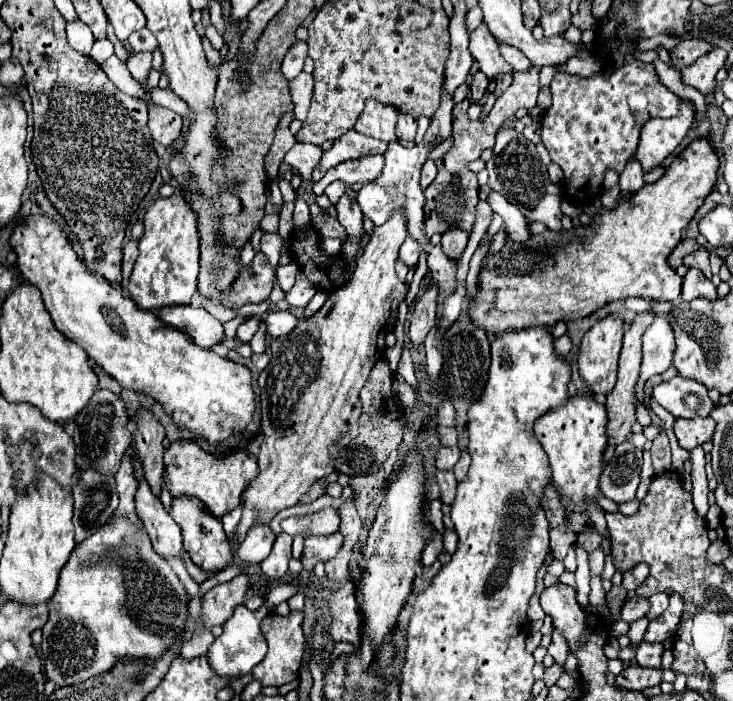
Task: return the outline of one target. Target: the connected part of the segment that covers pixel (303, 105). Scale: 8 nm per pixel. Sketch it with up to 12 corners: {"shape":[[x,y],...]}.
{"shape":[[301,73],[291,85],[295,117],[305,119],[313,95],[313,77]]}

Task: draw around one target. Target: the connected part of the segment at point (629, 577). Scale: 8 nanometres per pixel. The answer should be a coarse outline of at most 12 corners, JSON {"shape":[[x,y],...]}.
{"shape":[[649,565],[623,573],[623,587],[637,589],[649,575]]}

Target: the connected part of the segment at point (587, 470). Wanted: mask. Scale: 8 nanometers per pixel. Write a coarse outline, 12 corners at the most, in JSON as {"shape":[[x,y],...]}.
{"shape":[[571,397],[537,419],[565,509],[601,495],[607,411]]}

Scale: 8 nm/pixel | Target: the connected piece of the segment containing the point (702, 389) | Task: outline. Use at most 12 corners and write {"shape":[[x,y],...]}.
{"shape":[[681,375],[657,385],[653,399],[683,419],[707,417],[707,387]]}

